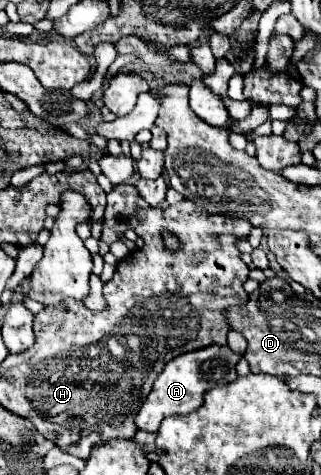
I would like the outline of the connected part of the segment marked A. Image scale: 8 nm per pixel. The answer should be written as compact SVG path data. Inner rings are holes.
M210 345L206 349L198 349L198 351L192 351L192 353L174 357L164 367L164 371L158 375L150 395L144 399L140 411L134 419L136 427L140 431L156 433L162 419L166 419L170 415L188 415L188 413L196 411L202 405L202 393L206 393L206 391L210 391L212 387L218 387L218 385L228 385L236 379L234 365L238 363L238 359L240 359L240 355L232 353L228 345L224 345L224 347Z

